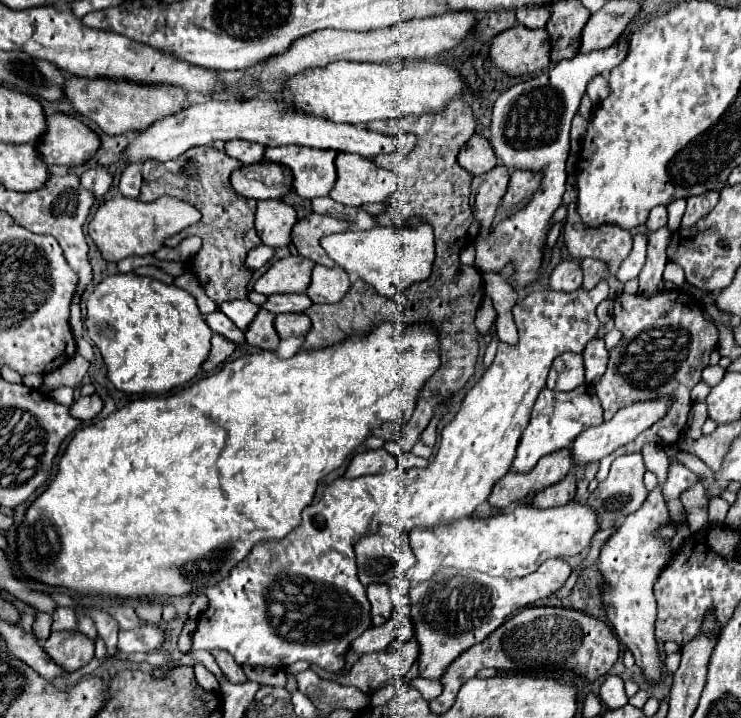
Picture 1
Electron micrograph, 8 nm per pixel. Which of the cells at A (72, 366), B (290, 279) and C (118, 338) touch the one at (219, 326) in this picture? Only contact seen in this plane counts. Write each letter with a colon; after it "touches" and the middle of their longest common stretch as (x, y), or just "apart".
A: apart
B: apart
C: touches (207, 324)

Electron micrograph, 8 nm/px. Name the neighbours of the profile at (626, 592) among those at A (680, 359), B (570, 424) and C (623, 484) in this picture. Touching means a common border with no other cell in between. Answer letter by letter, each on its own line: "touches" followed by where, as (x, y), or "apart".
A: touches (653, 444)
B: apart
C: touches (634, 511)

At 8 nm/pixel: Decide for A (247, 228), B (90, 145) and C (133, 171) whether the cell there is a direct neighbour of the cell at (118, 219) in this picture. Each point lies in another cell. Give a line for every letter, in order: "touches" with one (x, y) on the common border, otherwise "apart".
A: touches (180, 201)
B: apart
C: touches (128, 197)

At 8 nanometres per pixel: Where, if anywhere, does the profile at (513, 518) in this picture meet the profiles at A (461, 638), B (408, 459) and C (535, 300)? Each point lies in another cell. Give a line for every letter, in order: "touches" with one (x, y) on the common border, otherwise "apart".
A: touches (489, 575)
B: apart
C: touches (440, 524)

